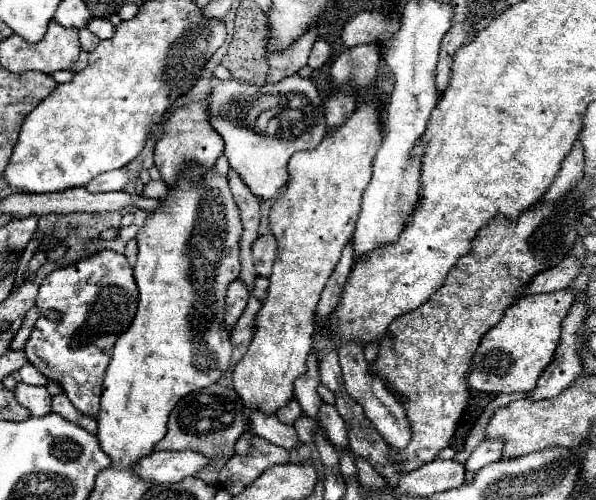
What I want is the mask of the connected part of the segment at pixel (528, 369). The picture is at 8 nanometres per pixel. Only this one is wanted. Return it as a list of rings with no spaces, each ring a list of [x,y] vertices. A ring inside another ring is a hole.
[[[571,290],[523,296],[505,312],[501,322],[483,336],[467,380],[469,388],[473,392],[493,394],[525,394],[527,390],[533,390],[537,378],[555,356],[555,350],[561,342],[561,322],[569,314],[569,308],[575,304],[575,300],[577,292]]]

